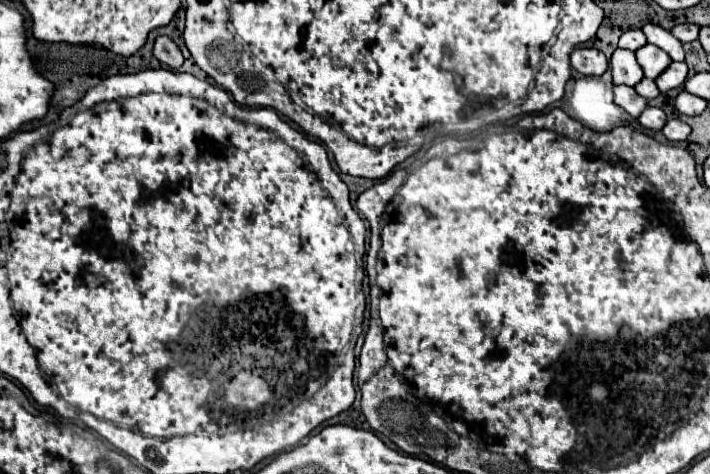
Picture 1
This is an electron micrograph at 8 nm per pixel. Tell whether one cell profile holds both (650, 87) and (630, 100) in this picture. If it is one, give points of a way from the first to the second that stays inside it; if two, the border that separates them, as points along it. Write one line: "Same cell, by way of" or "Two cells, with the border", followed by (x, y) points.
Two cells, with the border (634, 88), (638, 95), (641, 95), (642, 97), (645, 97), (648, 100)

